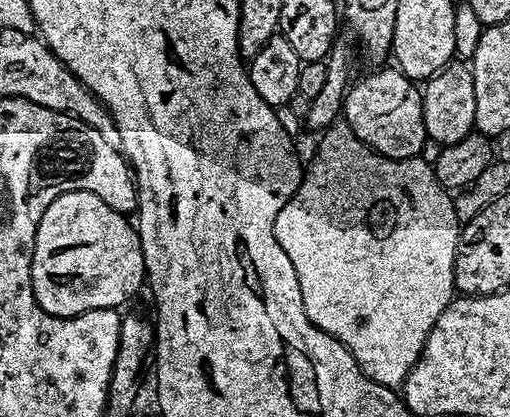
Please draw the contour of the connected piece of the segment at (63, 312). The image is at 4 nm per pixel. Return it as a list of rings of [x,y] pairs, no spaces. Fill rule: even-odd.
[[[83,190],[64,192],[64,196],[56,196],[56,200],[48,204],[36,232],[30,271],[32,288],[40,308],[57,318],[74,318],[89,310],[122,308],[141,286],[143,289],[146,282],[144,252],[135,223],[127,215],[116,212],[116,208],[104,204],[100,196]]]

